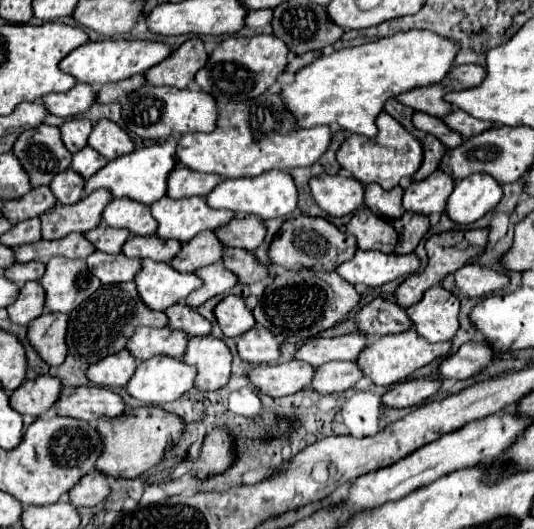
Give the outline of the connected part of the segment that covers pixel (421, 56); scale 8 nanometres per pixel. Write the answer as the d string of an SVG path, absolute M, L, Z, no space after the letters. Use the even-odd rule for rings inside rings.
M406 31L406 33L396 33L392 37L384 37L372 43L364 43L358 47L350 49L340 49L330 55L320 55L316 61L300 69L290 85L282 85L280 97L284 99L284 107L288 105L288 111L292 111L296 119L296 127L316 127L316 125L330 125L338 123L342 129L366 137L374 137L378 133L376 129L376 117L382 113L384 103L390 97L396 97L400 93L406 93L414 87L424 87L432 83L440 83L448 69L454 65L456 57L456 43L450 39L444 39L432 31Z

